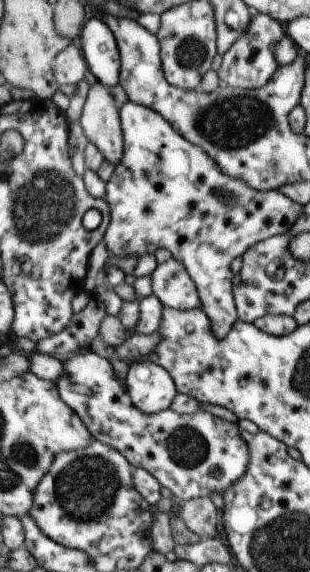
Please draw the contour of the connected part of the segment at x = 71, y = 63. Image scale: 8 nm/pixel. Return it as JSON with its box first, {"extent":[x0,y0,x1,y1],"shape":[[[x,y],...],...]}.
{"extent":[53,42,86,86],"shape":[[[71,42],[53,60],[53,72],[56,76],[57,86],[64,84],[77,84],[86,74],[86,64],[80,56],[80,50]]]}

